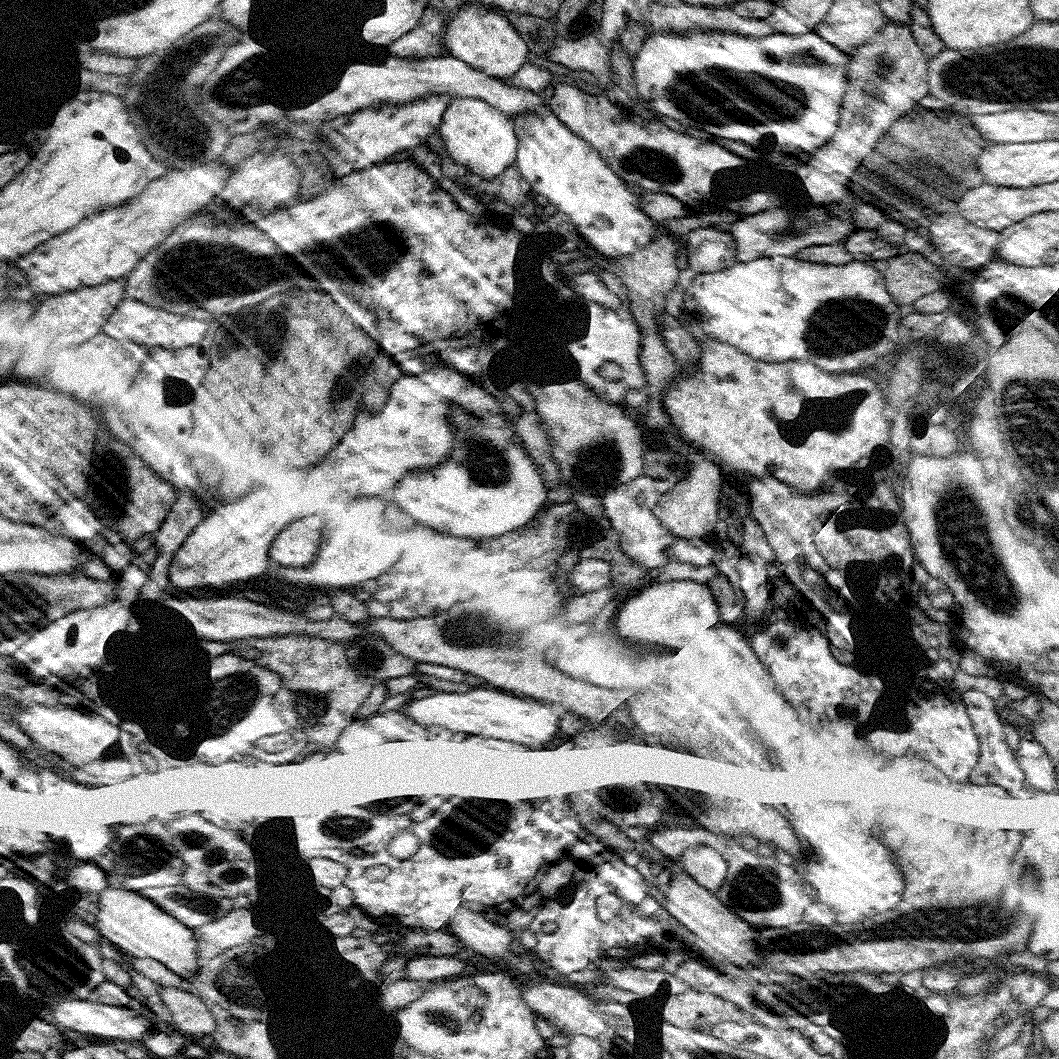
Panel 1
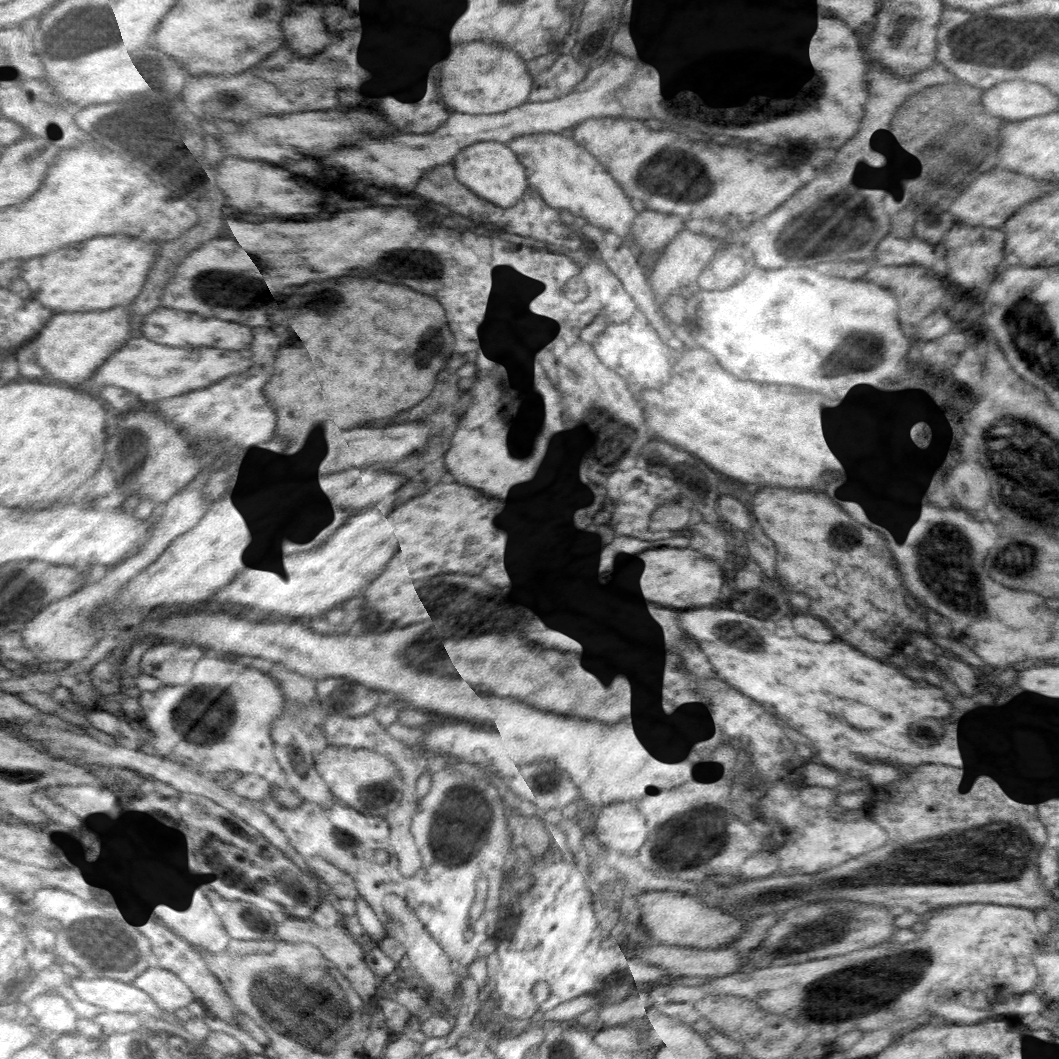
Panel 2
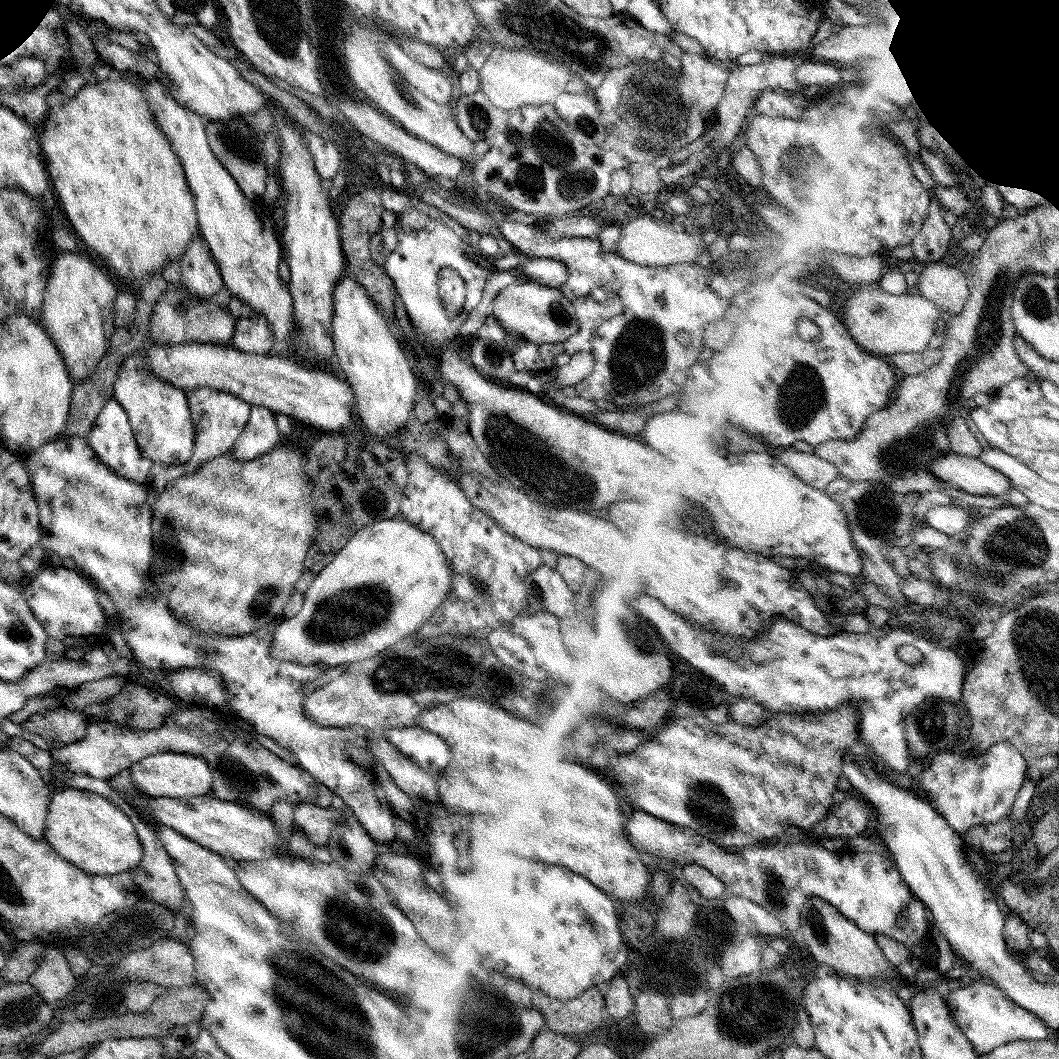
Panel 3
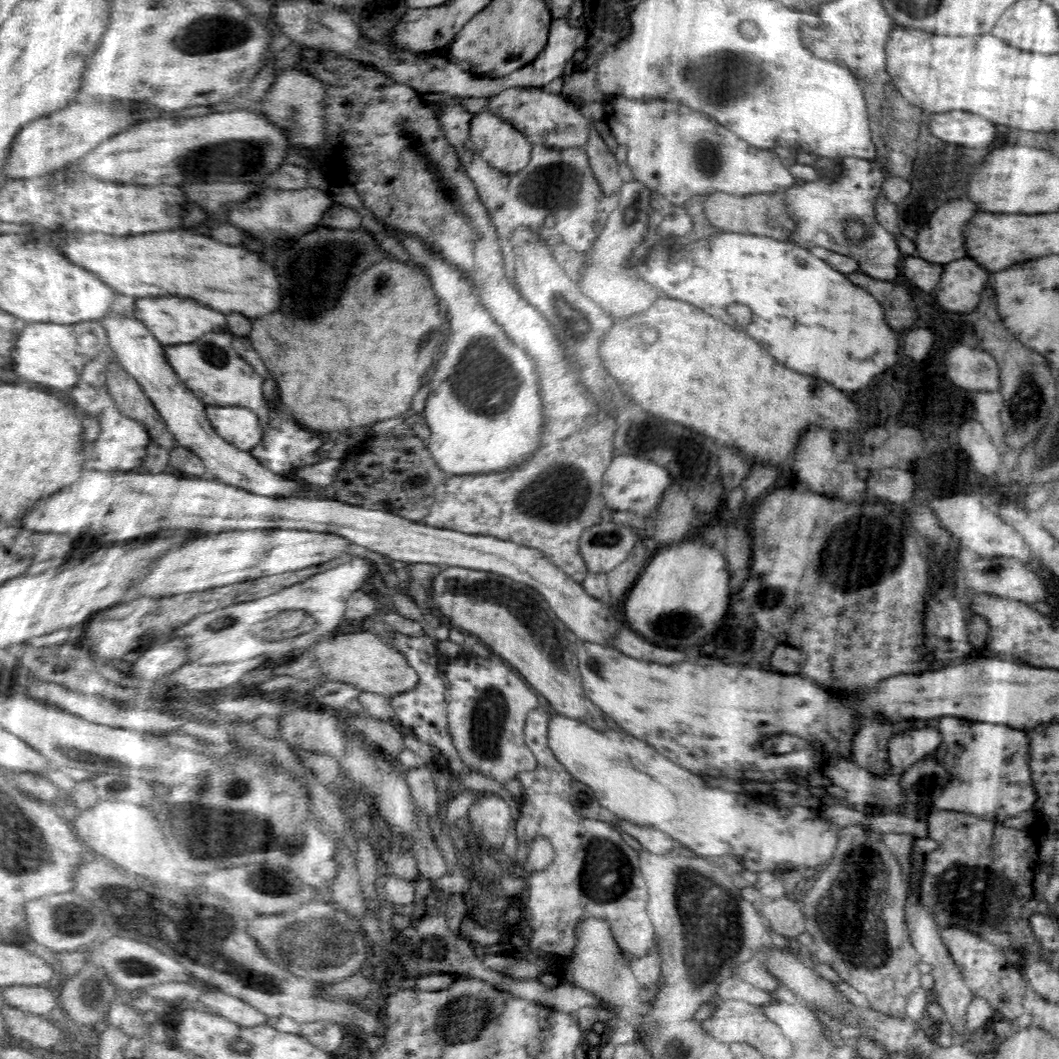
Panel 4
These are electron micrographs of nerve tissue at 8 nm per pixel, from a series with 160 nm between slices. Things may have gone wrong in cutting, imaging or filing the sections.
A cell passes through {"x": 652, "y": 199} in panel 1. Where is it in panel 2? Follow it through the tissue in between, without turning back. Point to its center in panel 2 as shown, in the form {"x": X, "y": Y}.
{"x": 651, "y": 229}

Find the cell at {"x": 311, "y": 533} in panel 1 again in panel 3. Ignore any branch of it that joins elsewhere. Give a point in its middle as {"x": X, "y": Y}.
{"x": 324, "y": 401}

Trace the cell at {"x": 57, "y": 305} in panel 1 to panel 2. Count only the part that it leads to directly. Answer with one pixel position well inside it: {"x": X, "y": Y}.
{"x": 75, "y": 341}

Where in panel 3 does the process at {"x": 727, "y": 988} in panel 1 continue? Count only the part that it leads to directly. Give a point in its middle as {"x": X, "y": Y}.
{"x": 1026, "y": 481}

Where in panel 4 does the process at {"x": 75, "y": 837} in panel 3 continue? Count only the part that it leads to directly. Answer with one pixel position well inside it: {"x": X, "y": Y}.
{"x": 513, "y": 30}

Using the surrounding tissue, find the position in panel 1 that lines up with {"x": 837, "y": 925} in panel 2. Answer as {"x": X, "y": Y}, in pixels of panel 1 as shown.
{"x": 871, "y": 980}

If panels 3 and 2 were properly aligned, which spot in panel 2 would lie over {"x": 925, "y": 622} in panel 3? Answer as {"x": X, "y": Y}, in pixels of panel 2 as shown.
{"x": 838, "y": 787}

